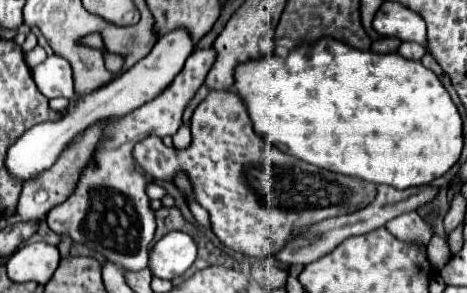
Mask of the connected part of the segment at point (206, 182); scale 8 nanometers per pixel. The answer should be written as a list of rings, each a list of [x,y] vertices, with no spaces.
[[[211,90],[195,108],[191,135],[191,146],[185,150],[167,148],[161,138],[149,136],[135,146],[135,160],[155,180],[173,182],[179,172],[187,174],[193,200],[209,210],[215,236],[233,252],[273,256],[293,230],[321,218],[351,214],[375,200],[375,184],[311,166],[277,150],[253,130],[245,104],[227,90]]]

